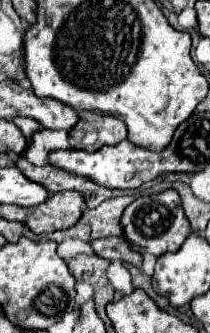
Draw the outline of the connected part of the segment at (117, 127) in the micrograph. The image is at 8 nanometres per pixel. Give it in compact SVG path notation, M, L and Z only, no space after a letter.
M78 112L76 126L68 132L70 144L78 150L94 152L102 146L114 146L126 138L126 126L116 116L98 112Z

